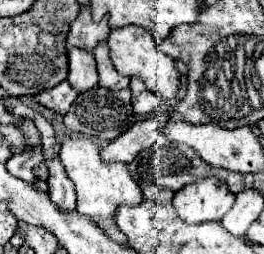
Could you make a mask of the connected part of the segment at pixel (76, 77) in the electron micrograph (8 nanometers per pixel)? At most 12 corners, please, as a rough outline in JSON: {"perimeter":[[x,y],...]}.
{"perimeter":[[68,48],[68,82],[86,92],[98,86],[92,52]]}

